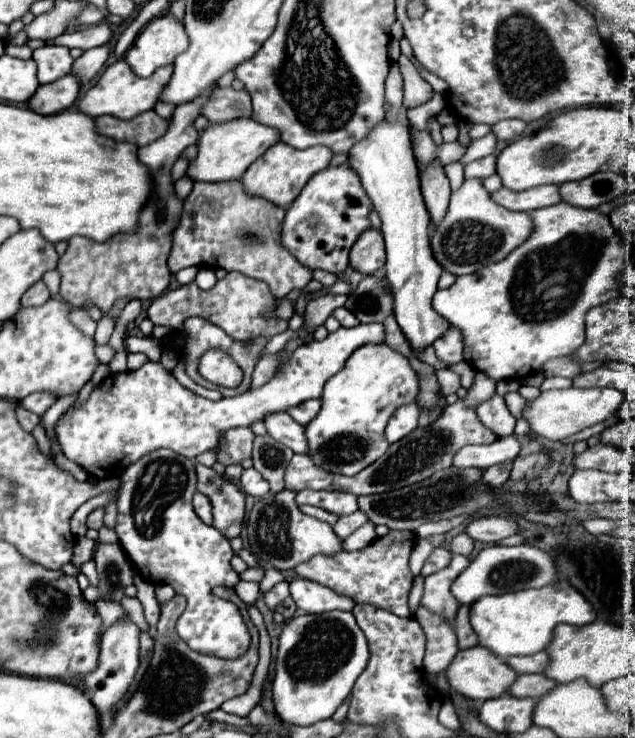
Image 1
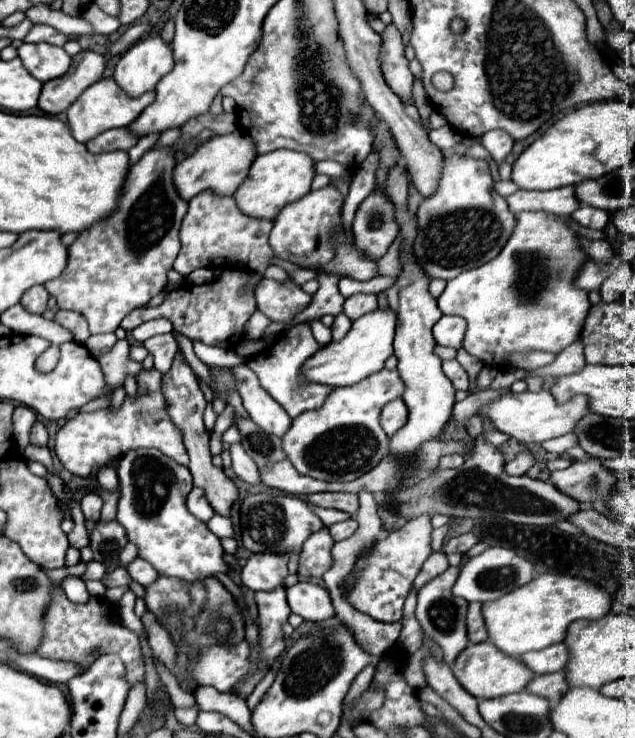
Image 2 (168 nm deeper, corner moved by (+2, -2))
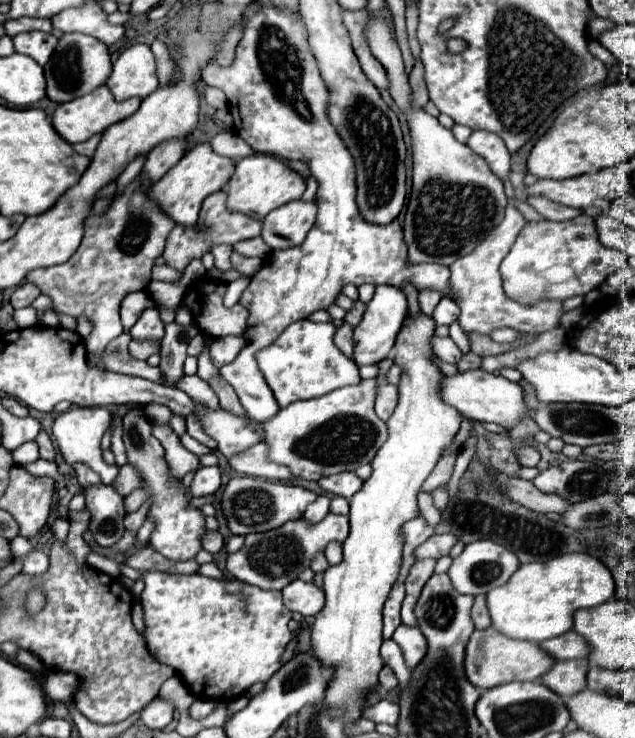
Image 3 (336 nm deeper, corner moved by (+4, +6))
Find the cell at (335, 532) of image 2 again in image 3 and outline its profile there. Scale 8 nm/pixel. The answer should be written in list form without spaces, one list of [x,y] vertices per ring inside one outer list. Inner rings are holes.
[[[328,514],[322,522],[314,526],[302,526],[302,520],[294,520],[270,532],[248,534],[246,544],[238,552],[228,554],[226,570],[236,580],[258,586],[262,590],[282,590],[292,580],[296,580],[296,576],[304,568],[308,568],[308,564],[302,564],[302,560],[310,560],[318,550],[324,550],[330,540],[344,542],[348,532],[350,532],[348,516]]]

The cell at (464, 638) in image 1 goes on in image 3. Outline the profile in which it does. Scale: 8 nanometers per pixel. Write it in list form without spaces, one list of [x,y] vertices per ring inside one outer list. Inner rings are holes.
[[[476,596],[474,606],[472,606],[472,620],[478,630],[484,630],[490,626],[490,614],[486,608],[486,596]]]

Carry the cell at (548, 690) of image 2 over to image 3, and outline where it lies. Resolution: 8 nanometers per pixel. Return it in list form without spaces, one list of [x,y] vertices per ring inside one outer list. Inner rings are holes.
[[[566,660],[554,662],[554,666],[540,678],[542,684],[554,690],[558,696],[568,698],[586,688],[588,662],[586,660]]]

